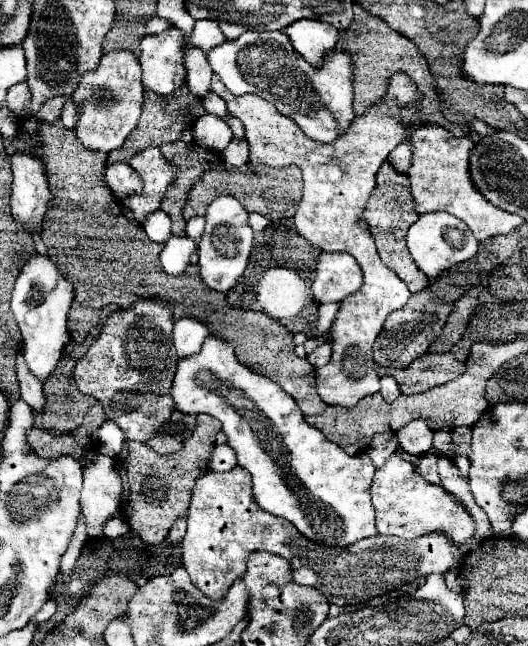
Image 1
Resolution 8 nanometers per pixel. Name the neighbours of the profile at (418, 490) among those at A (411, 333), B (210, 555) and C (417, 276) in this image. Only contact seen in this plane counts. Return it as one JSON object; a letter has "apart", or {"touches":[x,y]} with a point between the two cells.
{"A":"apart","B":{"touches":[421,535]},"C":"apart"}

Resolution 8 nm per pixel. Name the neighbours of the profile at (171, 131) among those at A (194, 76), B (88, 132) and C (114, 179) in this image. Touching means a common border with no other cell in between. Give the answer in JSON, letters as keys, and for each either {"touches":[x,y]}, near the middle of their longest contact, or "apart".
{"A":{"touches":[191,93]},"B":{"touches":[134,128]},"C":{"touches":[117,161]}}

